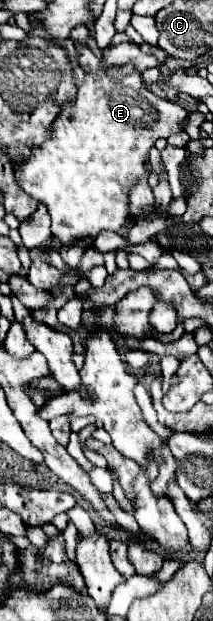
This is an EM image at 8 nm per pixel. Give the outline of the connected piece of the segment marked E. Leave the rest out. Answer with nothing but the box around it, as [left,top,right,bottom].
[17,41,189,243]

